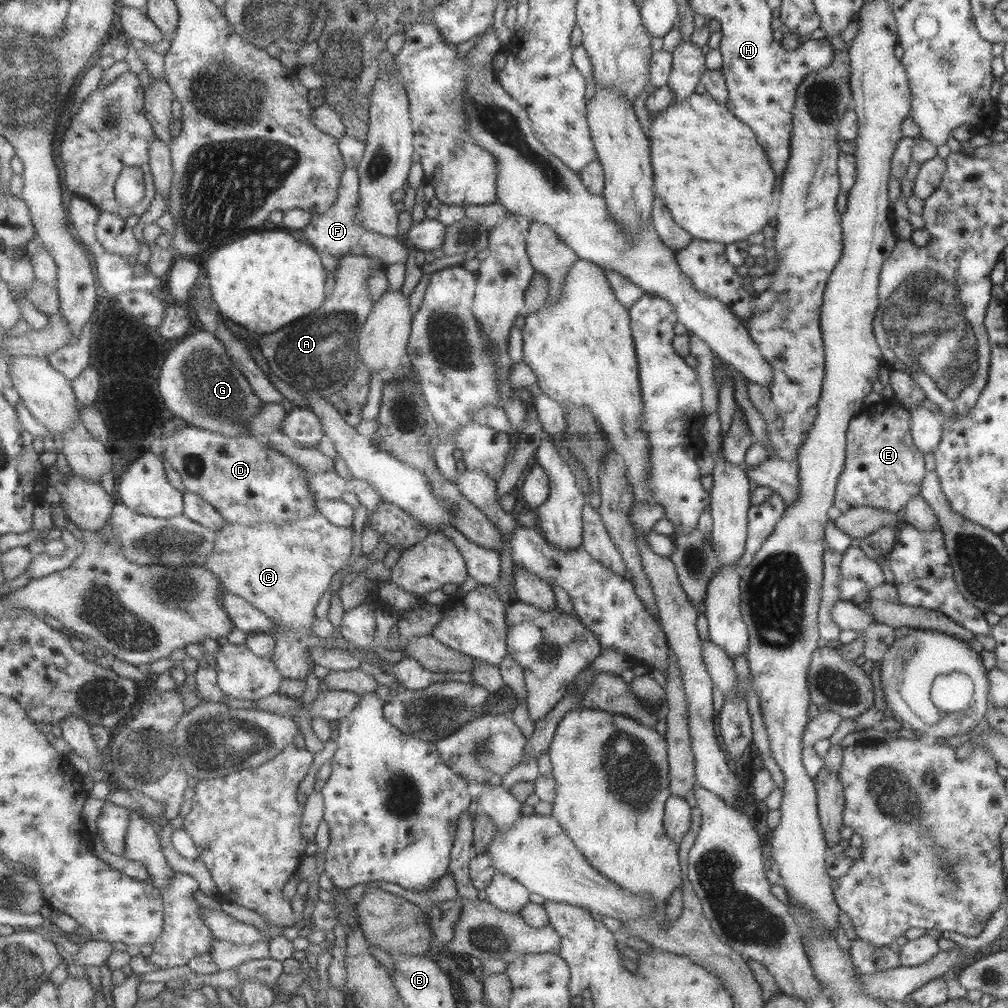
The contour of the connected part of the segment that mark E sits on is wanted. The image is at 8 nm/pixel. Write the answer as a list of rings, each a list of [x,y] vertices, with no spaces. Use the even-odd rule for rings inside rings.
[[[884,400],[880,404],[864,406],[854,415],[846,430],[844,468],[838,477],[832,506],[840,512],[860,506],[872,506],[896,513],[907,504],[911,496],[919,495],[926,470],[922,452],[917,450],[912,441],[909,417],[909,411],[895,400]]]

